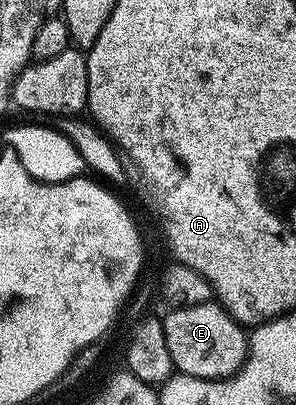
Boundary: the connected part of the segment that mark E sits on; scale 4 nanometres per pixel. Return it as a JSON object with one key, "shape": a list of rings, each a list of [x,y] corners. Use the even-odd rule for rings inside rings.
{"shape":[[[210,301],[203,305],[174,307],[168,313],[170,315],[163,319],[167,349],[171,349],[173,366],[180,374],[200,379],[227,379],[241,370],[249,356],[249,335],[224,306]]]}

